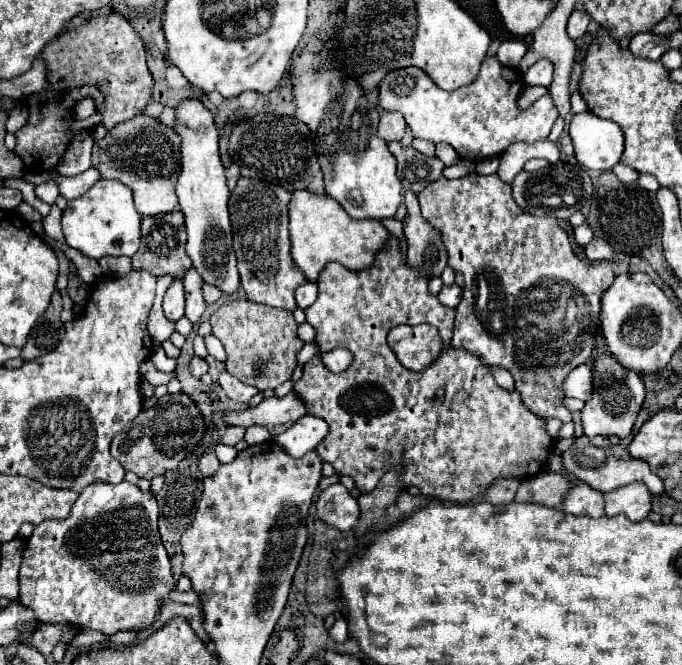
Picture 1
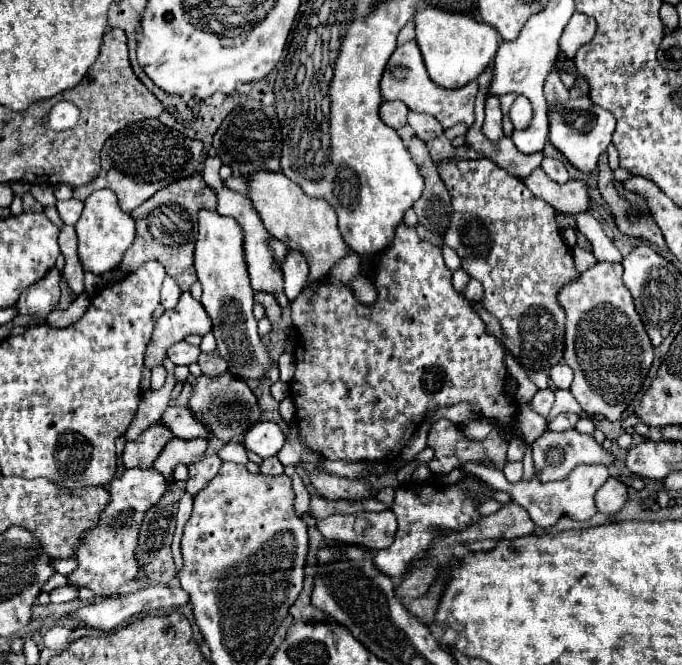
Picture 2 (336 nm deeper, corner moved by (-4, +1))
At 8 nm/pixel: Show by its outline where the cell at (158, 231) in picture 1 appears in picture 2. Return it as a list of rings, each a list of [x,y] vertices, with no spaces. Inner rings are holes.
[[[194,173],[194,177],[184,177],[182,181],[174,181],[166,189],[160,189],[150,197],[150,201],[142,203],[132,213],[136,215],[136,239],[130,249],[124,253],[120,263],[120,271],[132,273],[146,261],[158,261],[164,265],[166,273],[178,283],[180,291],[188,291],[196,281],[194,269],[194,243],[198,235],[198,209],[216,209],[218,199],[214,197],[214,189],[202,181],[202,173]]]

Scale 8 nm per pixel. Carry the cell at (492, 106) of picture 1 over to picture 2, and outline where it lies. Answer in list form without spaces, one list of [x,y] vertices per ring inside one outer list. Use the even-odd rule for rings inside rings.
[[[408,41],[408,43],[396,47],[396,51],[392,53],[392,57],[384,69],[384,75],[380,81],[380,91],[386,101],[402,101],[412,111],[434,115],[442,123],[444,129],[450,129],[456,123],[466,123],[466,125],[474,123],[474,99],[478,93],[478,83],[472,81],[460,89],[444,89],[444,87],[438,87],[436,83],[432,83],[432,79],[426,73],[426,67],[424,67],[416,41]]]

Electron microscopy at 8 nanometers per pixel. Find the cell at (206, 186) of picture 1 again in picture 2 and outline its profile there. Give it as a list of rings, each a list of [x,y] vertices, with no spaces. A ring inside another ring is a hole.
[[[202,209],[200,231],[196,239],[194,267],[198,281],[202,285],[202,299],[208,317],[212,319],[212,331],[218,341],[218,353],[228,363],[228,371],[238,379],[262,379],[268,373],[268,379],[276,383],[280,379],[278,365],[270,359],[270,351],[258,335],[258,321],[252,313],[254,291],[246,273],[244,253],[242,253],[242,227],[234,217],[222,217],[216,211]]]

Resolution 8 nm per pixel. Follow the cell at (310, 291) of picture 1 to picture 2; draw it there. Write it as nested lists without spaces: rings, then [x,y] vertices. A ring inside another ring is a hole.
[[[298,251],[286,253],[286,261],[282,263],[282,273],[284,273],[284,291],[290,301],[302,291],[306,279],[308,279],[308,263],[306,257]]]

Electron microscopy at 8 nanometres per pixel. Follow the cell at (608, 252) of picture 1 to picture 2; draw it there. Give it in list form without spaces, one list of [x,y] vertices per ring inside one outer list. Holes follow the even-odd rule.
[[[574,247],[572,253],[574,253],[574,263],[576,263],[576,269],[578,271],[586,271],[592,265],[596,265],[596,257],[590,251],[584,251],[580,247]]]

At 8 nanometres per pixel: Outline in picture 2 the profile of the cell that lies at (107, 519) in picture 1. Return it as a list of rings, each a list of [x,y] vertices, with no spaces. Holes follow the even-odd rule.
[[[126,469],[120,479],[112,479],[110,483],[110,495],[112,501],[108,503],[106,511],[102,513],[100,525],[92,531],[88,531],[86,539],[80,543],[78,553],[74,559],[78,559],[78,569],[68,575],[68,585],[54,589],[50,593],[52,603],[68,603],[78,597],[78,587],[88,587],[96,595],[112,597],[118,589],[130,585],[136,581],[136,575],[140,567],[134,559],[134,549],[138,541],[138,529],[142,525],[144,513],[160,501],[160,497],[166,491],[166,479],[156,469]]]

